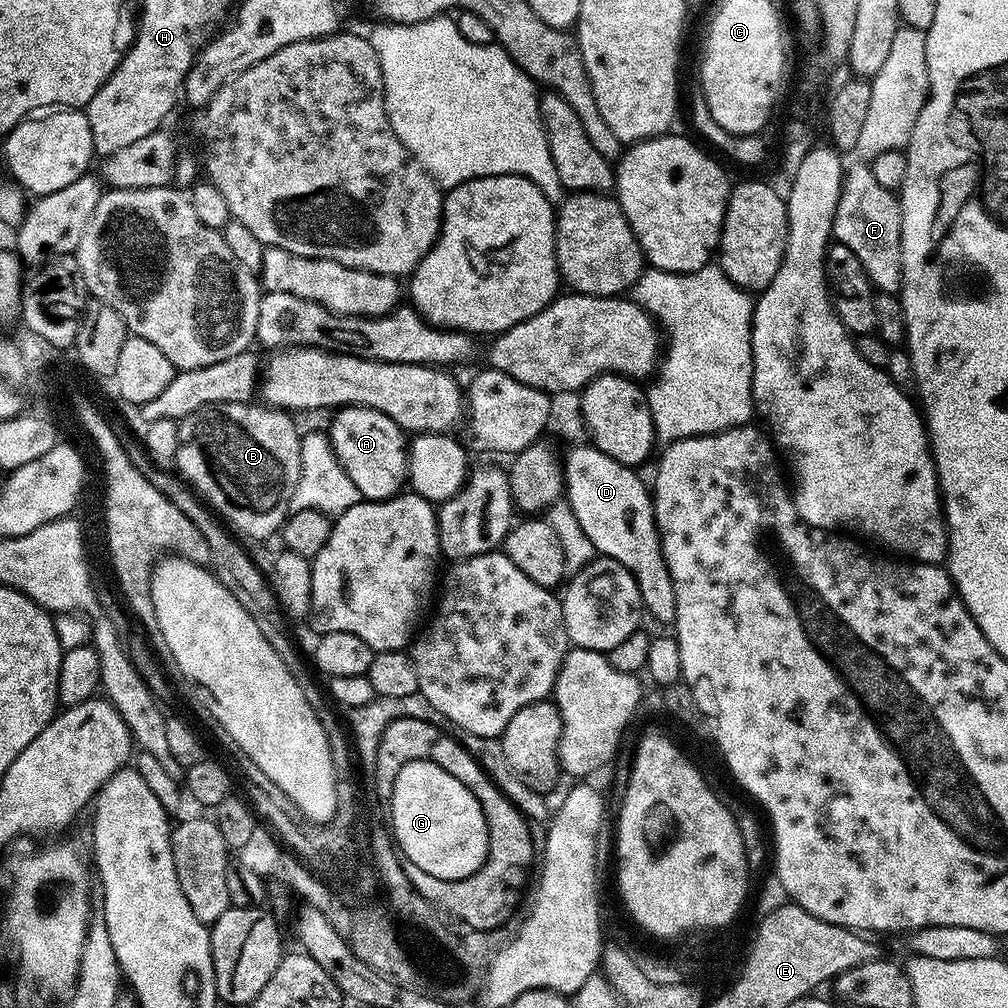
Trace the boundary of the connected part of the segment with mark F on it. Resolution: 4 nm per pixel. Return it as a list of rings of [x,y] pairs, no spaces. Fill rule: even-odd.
[[[860,167],[864,168],[847,169],[846,183],[840,197],[840,207],[836,210],[832,235],[839,243],[850,246],[854,254],[858,254],[868,279],[872,281],[873,289],[896,294],[900,291],[902,270],[900,202],[893,189],[878,186],[878,182],[874,182],[871,167]]]

